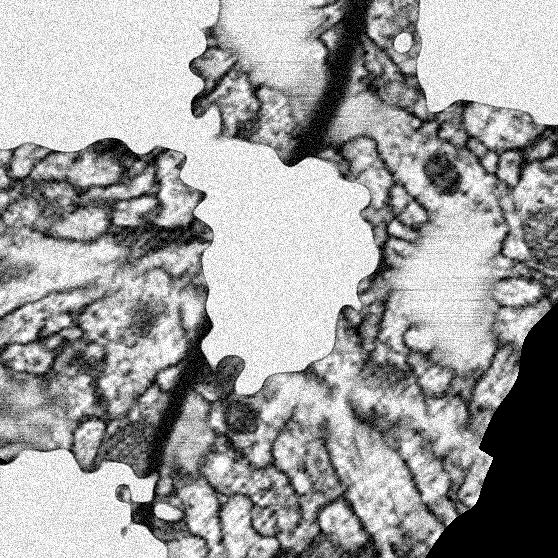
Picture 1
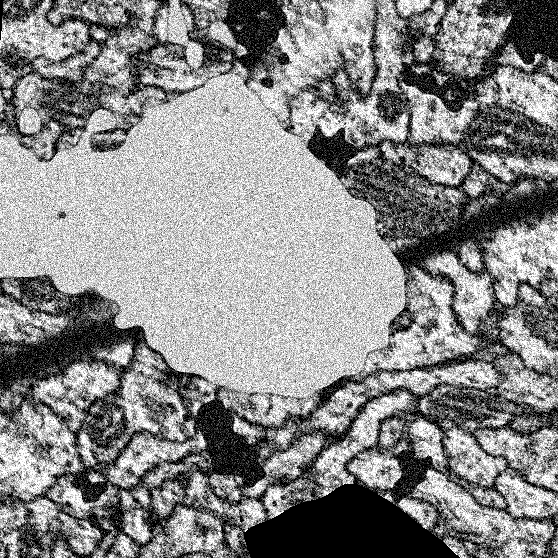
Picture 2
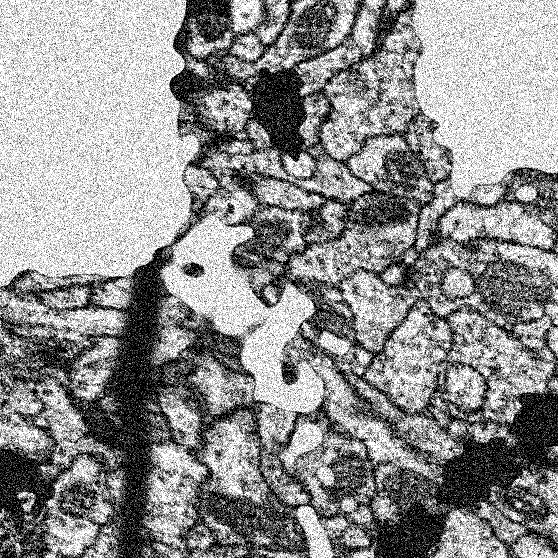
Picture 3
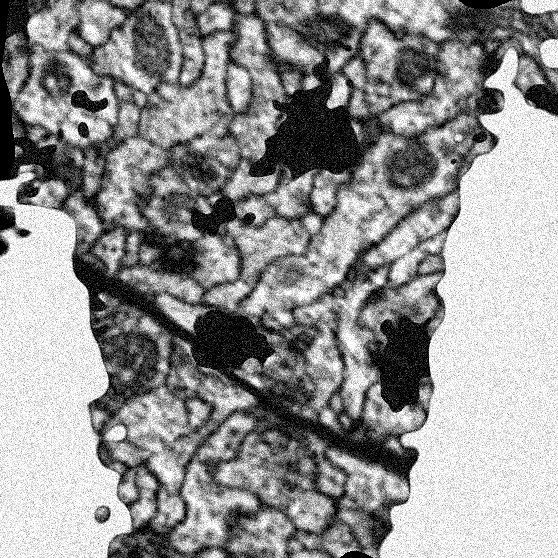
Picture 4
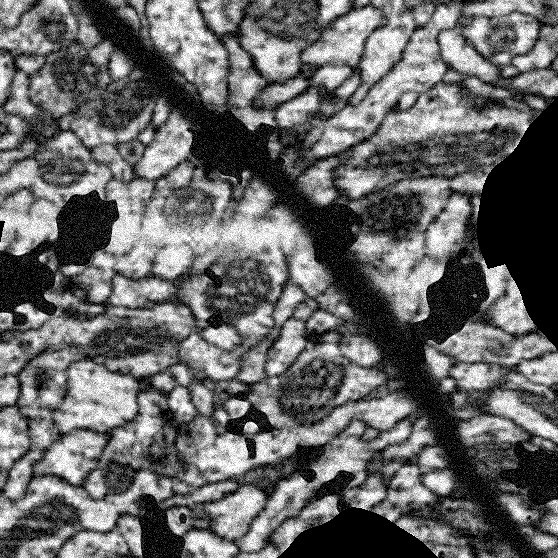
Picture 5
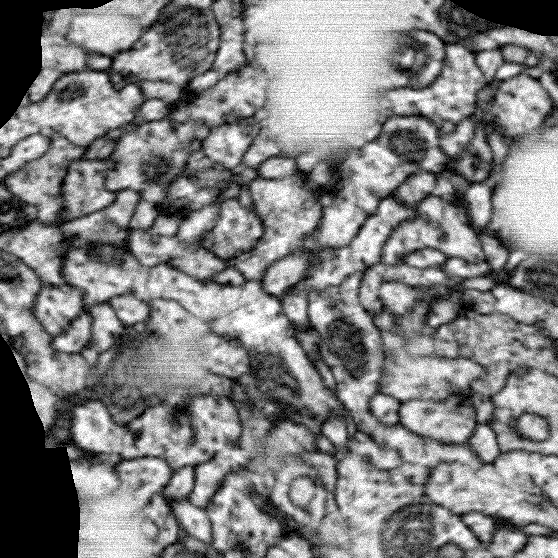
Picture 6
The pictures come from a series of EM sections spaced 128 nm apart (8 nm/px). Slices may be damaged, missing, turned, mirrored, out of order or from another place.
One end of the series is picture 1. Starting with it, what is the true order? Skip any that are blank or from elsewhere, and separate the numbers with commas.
1, 3, 6, 4, 5, 2

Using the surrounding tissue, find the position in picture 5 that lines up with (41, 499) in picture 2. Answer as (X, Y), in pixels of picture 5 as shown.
(54, 552)

